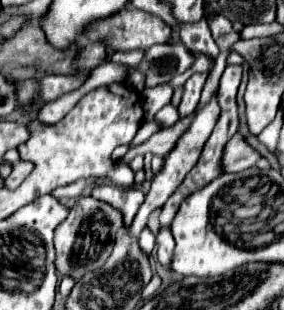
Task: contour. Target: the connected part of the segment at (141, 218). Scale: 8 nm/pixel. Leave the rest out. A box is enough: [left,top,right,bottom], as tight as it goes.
[126,98,220,238]

